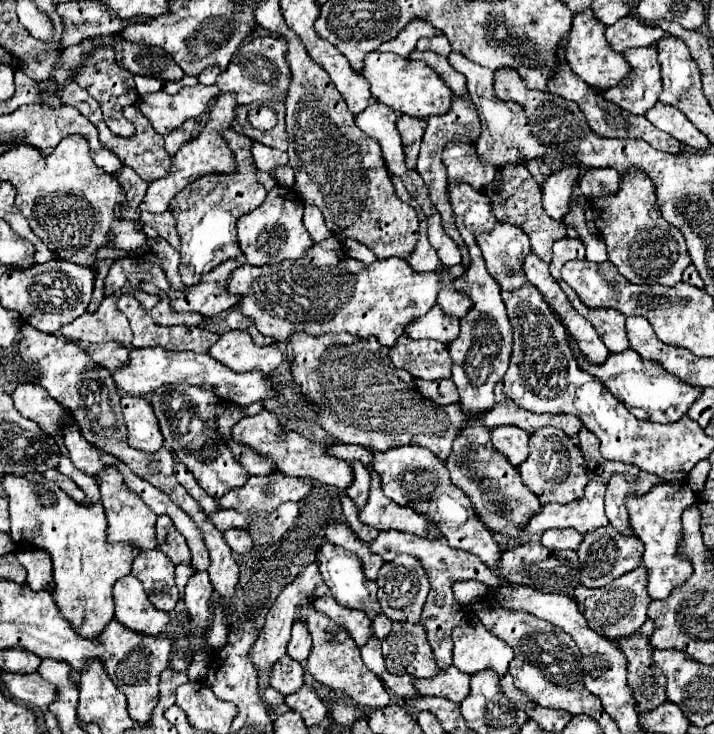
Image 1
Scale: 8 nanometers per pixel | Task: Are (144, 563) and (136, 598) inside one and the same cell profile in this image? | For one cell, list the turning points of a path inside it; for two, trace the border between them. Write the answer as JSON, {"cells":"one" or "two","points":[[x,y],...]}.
{"cells":"two","points":[[130,575],[133,575],[143,585],[148,599],[157,610],[169,613]]}

